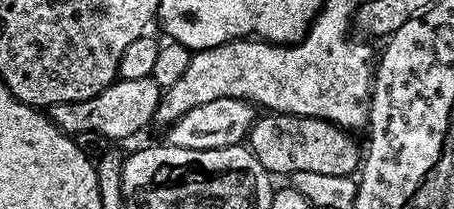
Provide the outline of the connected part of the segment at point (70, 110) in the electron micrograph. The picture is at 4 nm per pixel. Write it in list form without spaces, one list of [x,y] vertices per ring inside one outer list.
[[[152,78],[140,81],[118,79],[91,99],[52,105],[48,108],[48,118],[71,137],[80,133],[100,133],[107,141],[130,139],[137,131],[154,123],[154,114],[162,100],[162,93],[163,88],[158,87]]]

